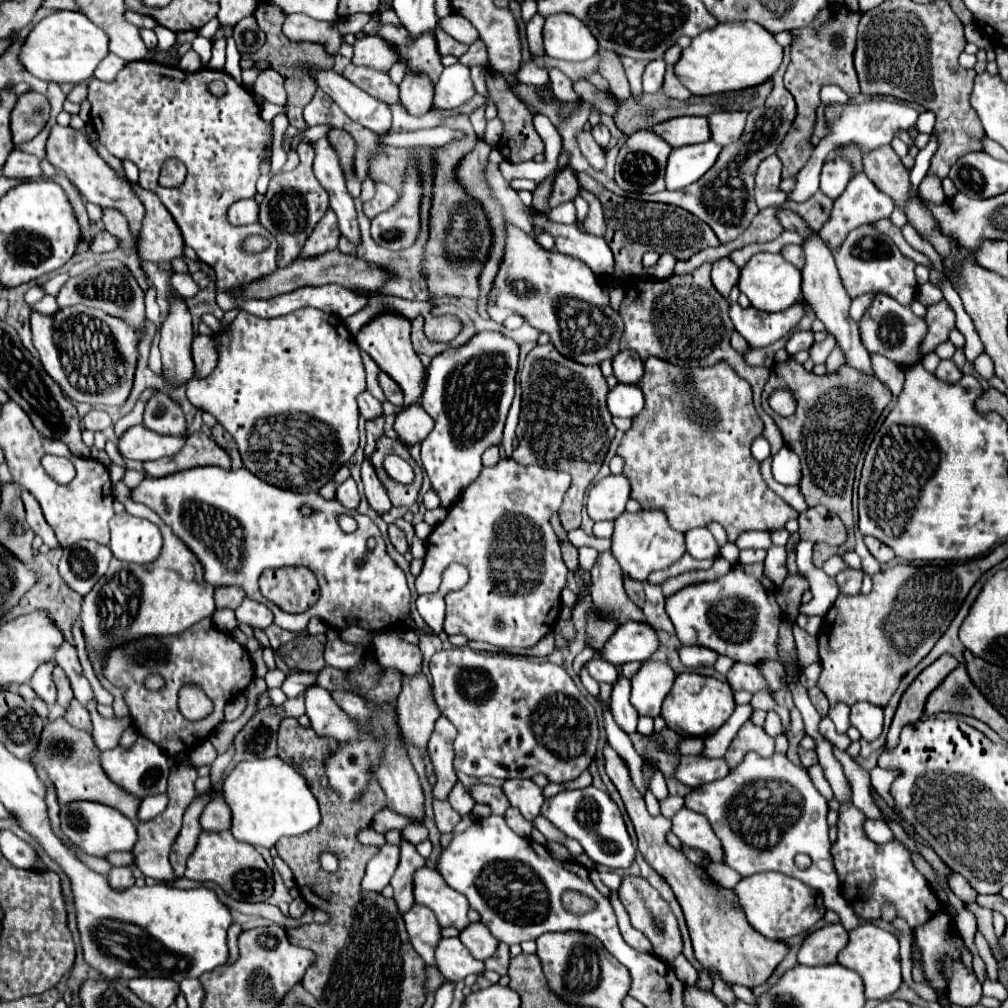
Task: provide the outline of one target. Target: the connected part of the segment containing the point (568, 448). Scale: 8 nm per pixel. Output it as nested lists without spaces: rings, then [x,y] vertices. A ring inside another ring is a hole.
[[[552,344],[546,346],[536,346],[524,362],[524,368],[520,372],[520,386],[522,386],[522,412],[520,412],[520,422],[516,436],[520,440],[518,448],[514,450],[512,458],[518,464],[538,464],[544,468],[556,468],[556,470],[568,470],[572,474],[572,486],[568,488],[564,502],[558,510],[560,522],[564,530],[574,530],[580,528],[580,512],[582,512],[582,502],[586,488],[598,474],[604,456],[610,448],[610,442],[614,440],[616,426],[612,424],[612,416],[606,408],[606,394],[608,394],[608,384],[600,372],[600,366],[580,366],[572,362],[570,358],[564,358]]]

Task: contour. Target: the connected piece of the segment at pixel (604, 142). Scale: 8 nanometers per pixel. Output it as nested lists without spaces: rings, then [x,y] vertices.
[[[604,124],[594,126],[594,128],[592,128],[592,136],[594,136],[596,144],[598,144],[602,150],[606,150],[606,148],[608,148],[608,142],[610,142],[610,132],[608,132],[608,128],[606,128]]]

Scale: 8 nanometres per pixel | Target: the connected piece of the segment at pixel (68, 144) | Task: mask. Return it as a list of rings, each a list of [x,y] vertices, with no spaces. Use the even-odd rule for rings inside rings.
[[[54,126],[46,144],[46,158],[52,166],[64,170],[64,174],[68,176],[68,180],[80,190],[80,194],[86,198],[86,202],[98,204],[102,208],[114,208],[118,212],[122,212],[128,220],[130,226],[130,234],[132,238],[138,242],[140,240],[140,228],[142,228],[142,220],[144,220],[144,206],[138,198],[138,194],[132,190],[132,184],[128,182],[126,176],[120,176],[116,170],[112,170],[100,156],[98,152],[90,146],[86,134],[82,130],[74,130],[74,128],[64,128],[64,126]]]

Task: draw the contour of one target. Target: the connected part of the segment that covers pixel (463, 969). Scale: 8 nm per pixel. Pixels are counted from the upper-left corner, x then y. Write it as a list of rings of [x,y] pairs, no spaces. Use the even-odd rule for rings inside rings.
[[[442,938],[436,948],[436,960],[442,976],[448,982],[464,980],[470,974],[480,974],[484,964],[472,958],[470,950],[460,942],[460,938]]]

